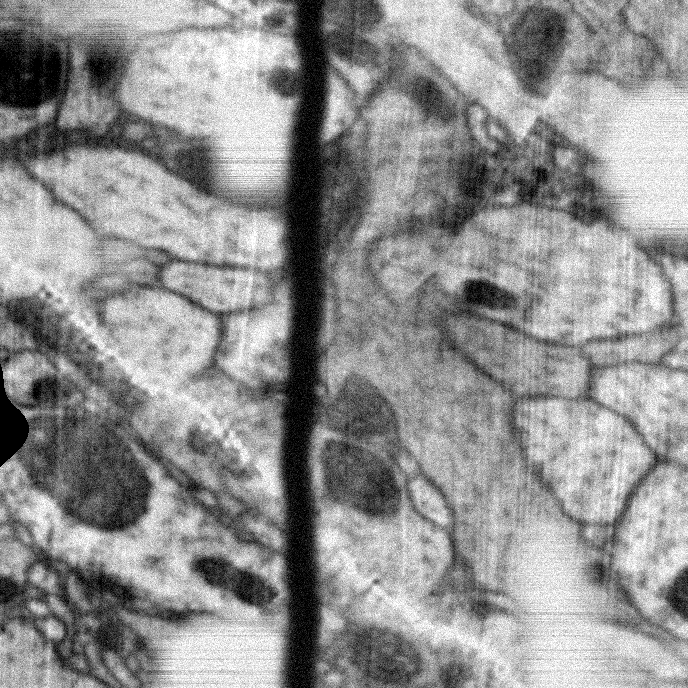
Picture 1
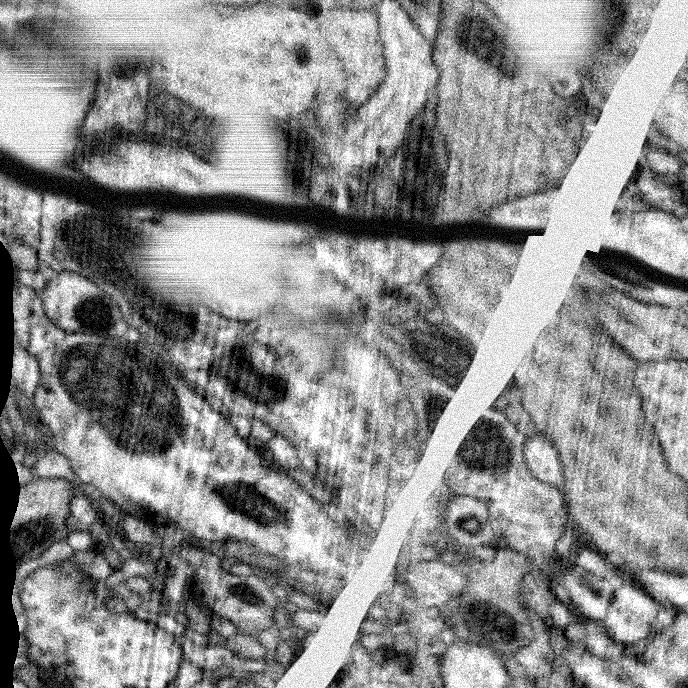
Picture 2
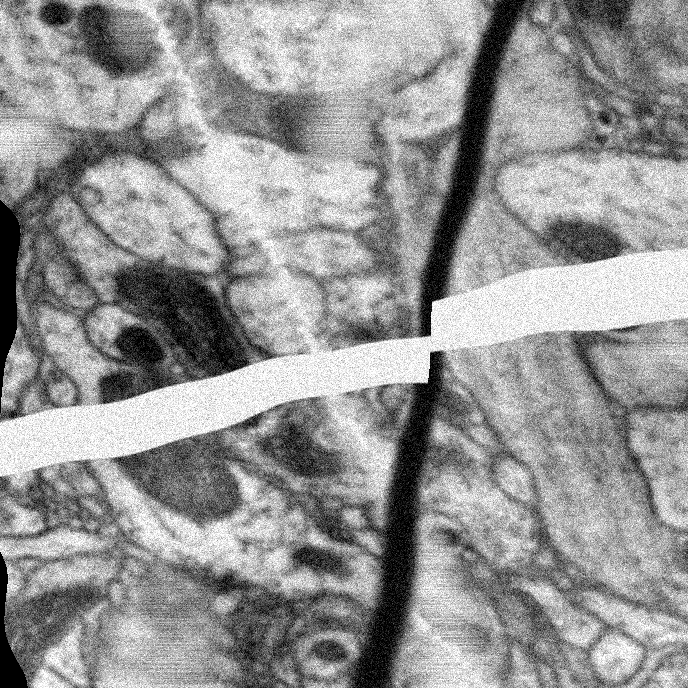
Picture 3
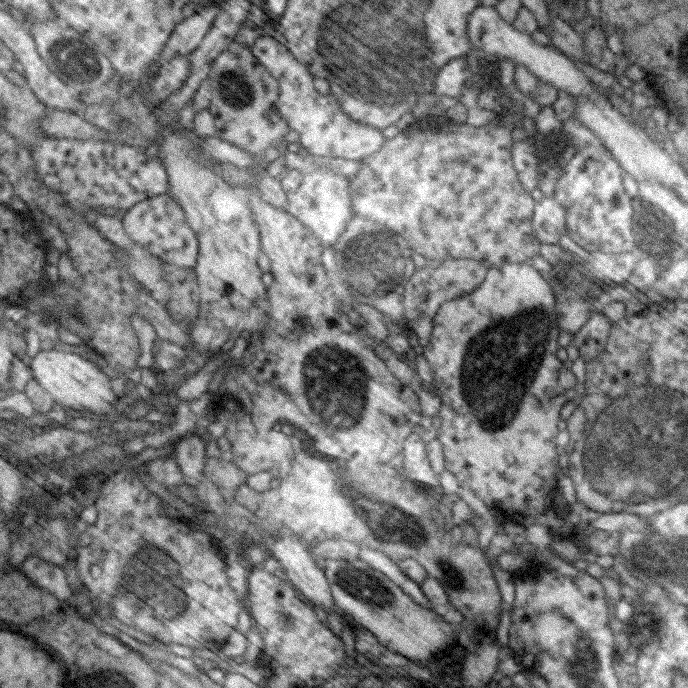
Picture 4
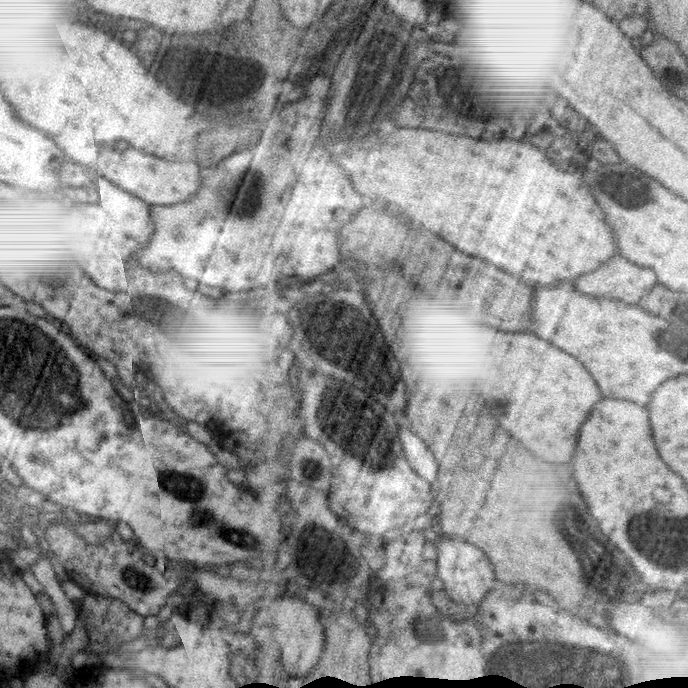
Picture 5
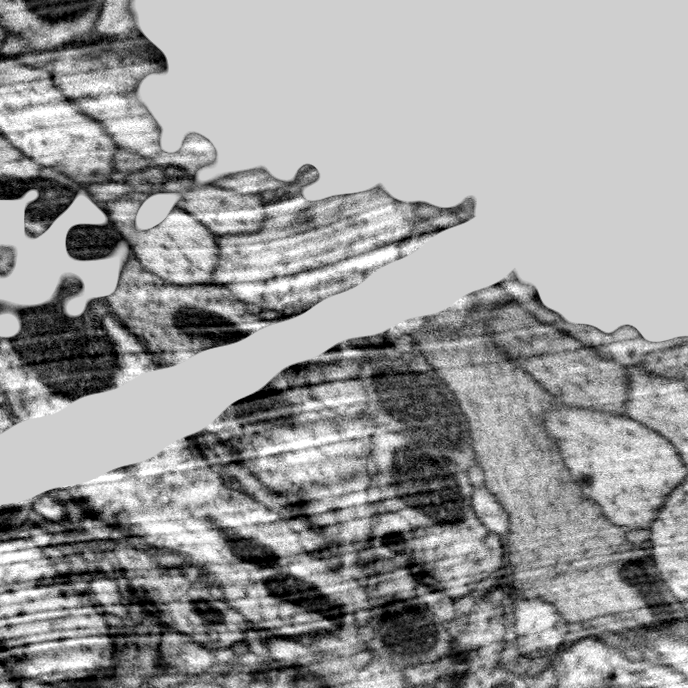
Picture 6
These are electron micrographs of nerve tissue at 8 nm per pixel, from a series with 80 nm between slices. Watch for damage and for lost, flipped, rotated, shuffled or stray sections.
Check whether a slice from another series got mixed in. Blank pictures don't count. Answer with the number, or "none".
4

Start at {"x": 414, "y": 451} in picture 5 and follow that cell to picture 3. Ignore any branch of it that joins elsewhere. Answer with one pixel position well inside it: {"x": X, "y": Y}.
{"x": 514, "y": 476}

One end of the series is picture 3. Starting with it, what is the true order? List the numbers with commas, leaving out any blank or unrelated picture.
3, 2, 1, 6, 5

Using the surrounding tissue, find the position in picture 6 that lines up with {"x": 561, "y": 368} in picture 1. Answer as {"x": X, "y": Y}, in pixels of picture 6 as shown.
{"x": 613, "y": 387}

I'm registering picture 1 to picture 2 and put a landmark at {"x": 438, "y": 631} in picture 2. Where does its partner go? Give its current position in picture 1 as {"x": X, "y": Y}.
{"x": 327, "y": 672}

